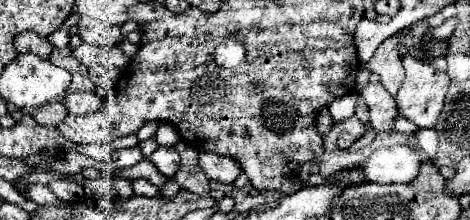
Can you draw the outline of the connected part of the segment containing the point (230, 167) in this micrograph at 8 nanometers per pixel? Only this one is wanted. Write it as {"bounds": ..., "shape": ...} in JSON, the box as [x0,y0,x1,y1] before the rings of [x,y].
{"bounds":[198,152,242,184],"shape":[[[200,152],[198,162],[210,180],[218,180],[224,184],[232,184],[238,178],[238,174],[242,172],[240,164],[236,164],[236,160],[214,154],[214,152]]]}

